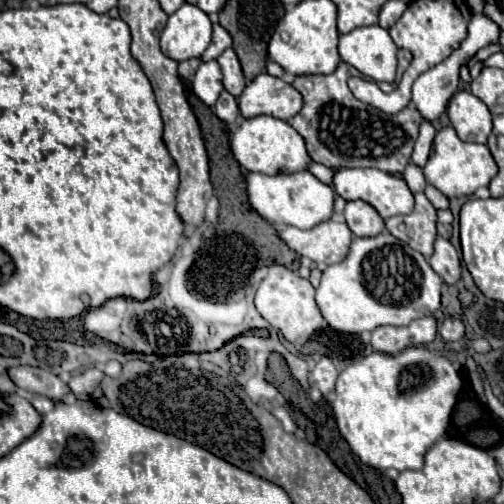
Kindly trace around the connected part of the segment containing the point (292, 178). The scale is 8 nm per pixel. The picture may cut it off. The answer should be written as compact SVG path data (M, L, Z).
M308 170L294 172L294 174L274 174L274 176L260 174L260 172L248 172L246 184L248 184L246 192L248 192L250 206L264 220L272 224L288 224L300 230L308 230L332 216L334 190L328 184L320 182L316 176L312 176Z

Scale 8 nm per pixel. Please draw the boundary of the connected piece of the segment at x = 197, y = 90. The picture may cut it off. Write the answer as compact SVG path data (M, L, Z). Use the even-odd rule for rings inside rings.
M216 60L200 64L192 80L192 90L206 106L214 106L218 94L222 92L222 72Z

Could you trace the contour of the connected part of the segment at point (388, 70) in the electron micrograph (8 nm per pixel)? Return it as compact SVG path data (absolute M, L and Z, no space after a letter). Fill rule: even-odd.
M380 26L354 28L338 42L340 58L376 82L394 82L396 50L388 30Z

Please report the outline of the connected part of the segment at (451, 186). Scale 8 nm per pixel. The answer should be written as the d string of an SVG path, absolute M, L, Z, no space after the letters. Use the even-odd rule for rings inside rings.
M452 126L442 128L432 144L432 152L428 158L428 164L424 166L426 182L438 188L448 198L460 198L460 196L471 196L478 199L490 197L490 180L496 176L498 168L496 162L484 144L474 142L462 142Z

